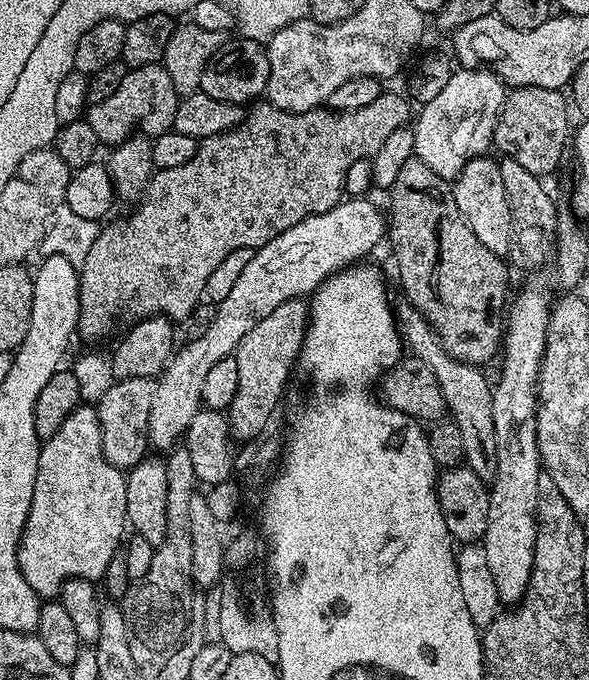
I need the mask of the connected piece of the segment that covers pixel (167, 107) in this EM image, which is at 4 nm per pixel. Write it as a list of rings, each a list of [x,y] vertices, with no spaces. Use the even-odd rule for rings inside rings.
[[[163,63],[129,68],[126,78],[122,78],[118,90],[114,90],[110,98],[88,105],[86,119],[90,130],[94,130],[101,145],[120,144],[123,140],[129,140],[137,130],[145,137],[155,138],[161,136],[163,132],[172,131],[174,114],[178,114],[181,99],[174,90],[174,82],[170,82],[170,74],[166,74]]]

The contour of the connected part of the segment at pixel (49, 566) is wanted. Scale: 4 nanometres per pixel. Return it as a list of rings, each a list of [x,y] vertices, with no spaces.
[[[78,407],[68,415],[66,422],[62,422],[62,426],[58,426],[58,431],[54,434],[54,438],[43,441],[40,445],[38,478],[34,478],[34,498],[30,502],[30,514],[26,518],[26,526],[22,530],[20,545],[18,546],[18,566],[22,570],[22,578],[26,578],[26,582],[30,582],[30,590],[34,590],[37,596],[41,598],[59,597],[60,587],[70,578],[86,578],[93,582],[103,581],[106,574],[106,566],[110,566],[110,558],[114,558],[114,554],[121,551],[122,541],[126,536],[127,523],[125,473],[121,469],[114,467],[110,462],[106,462],[104,451],[102,450],[102,426],[95,407]]]

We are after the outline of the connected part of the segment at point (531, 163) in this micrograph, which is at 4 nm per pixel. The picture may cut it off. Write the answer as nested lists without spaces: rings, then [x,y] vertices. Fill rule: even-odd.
[[[542,86],[513,87],[504,97],[504,105],[492,135],[495,151],[500,151],[501,157],[518,162],[530,170],[530,174],[548,178],[559,166],[564,156],[564,147],[570,144],[568,112],[570,104],[561,90],[543,89]]]

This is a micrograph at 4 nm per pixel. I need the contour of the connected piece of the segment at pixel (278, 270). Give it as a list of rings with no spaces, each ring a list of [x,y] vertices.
[[[345,198],[330,210],[314,214],[298,222],[298,226],[290,226],[290,230],[278,234],[278,238],[255,249],[230,294],[216,305],[214,322],[210,322],[206,334],[202,334],[202,338],[188,340],[185,348],[173,355],[168,367],[156,380],[154,406],[150,406],[149,445],[153,449],[171,450],[181,443],[194,414],[201,410],[206,373],[212,369],[214,362],[222,362],[222,358],[233,355],[238,342],[242,342],[242,338],[246,338],[246,334],[250,334],[250,330],[254,330],[266,314],[278,310],[282,302],[315,293],[333,272],[363,261],[367,257],[364,255],[374,251],[385,236],[385,213],[380,213],[368,198]]]

